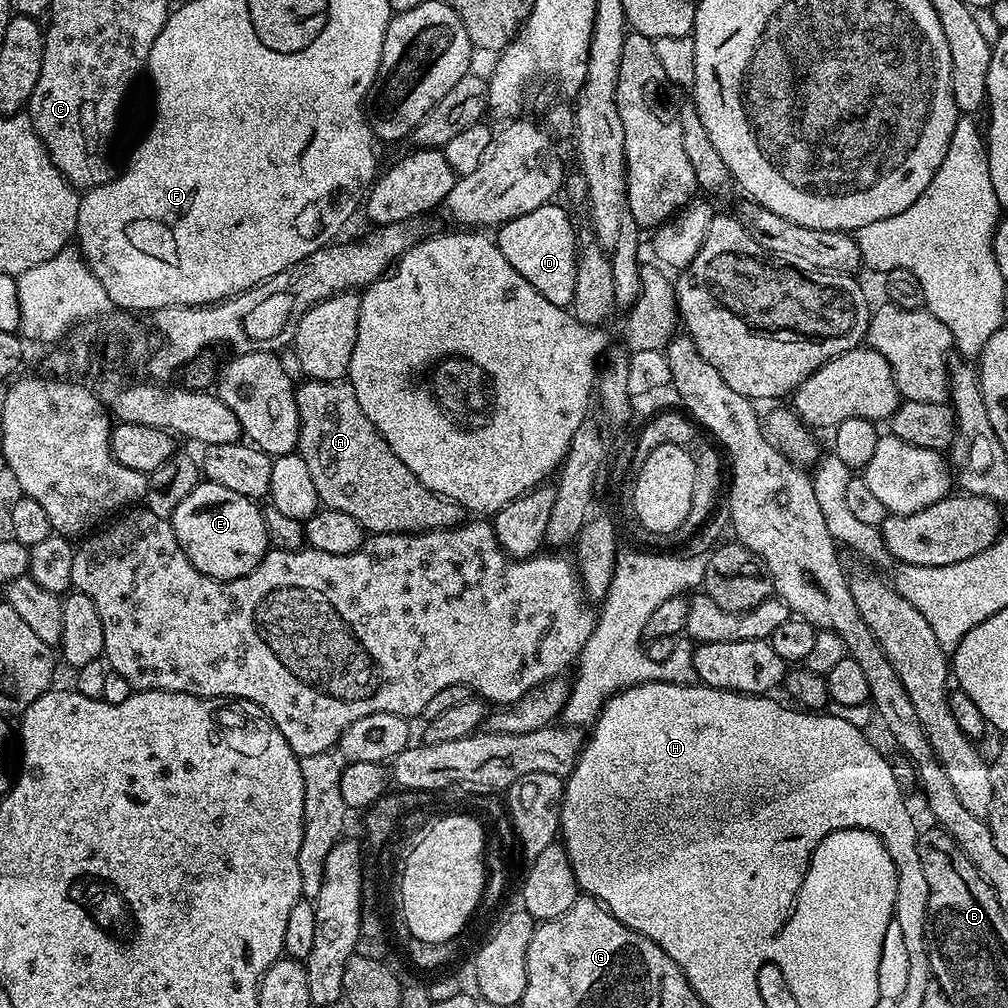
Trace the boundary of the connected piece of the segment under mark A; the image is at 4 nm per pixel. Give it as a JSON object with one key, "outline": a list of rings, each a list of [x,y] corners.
{"outline":[[[305,379],[303,383],[296,388],[296,405],[298,406],[298,418],[300,419],[298,455],[306,462],[306,466],[310,470],[310,475],[314,477],[314,490],[318,490],[318,498],[323,507],[342,510],[342,514],[350,514],[365,530],[372,534],[382,532],[433,532],[434,530],[442,530],[443,528],[455,528],[457,524],[465,523],[466,509],[464,507],[458,502],[454,502],[450,498],[446,498],[442,494],[430,490],[422,482],[418,482],[418,478],[412,473],[410,466],[406,466],[406,462],[402,462],[402,458],[398,458],[398,454],[394,454],[394,450],[390,450],[388,443],[386,443],[379,432],[373,428],[370,418],[366,418],[366,414],[362,414],[362,406],[358,406],[358,394],[354,394],[352,385],[348,383],[347,379]]]}

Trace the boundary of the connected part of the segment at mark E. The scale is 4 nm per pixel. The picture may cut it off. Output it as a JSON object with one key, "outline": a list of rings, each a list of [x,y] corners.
{"outline":[[[201,482],[197,488],[190,490],[190,494],[186,494],[186,498],[178,506],[178,510],[174,510],[170,519],[174,534],[188,561],[202,574],[215,580],[233,580],[250,574],[250,570],[254,570],[270,551],[261,505],[242,494],[234,494],[234,490],[226,490],[226,486]]]}

